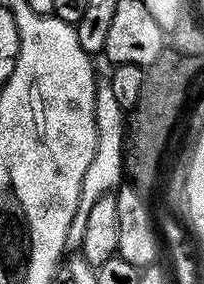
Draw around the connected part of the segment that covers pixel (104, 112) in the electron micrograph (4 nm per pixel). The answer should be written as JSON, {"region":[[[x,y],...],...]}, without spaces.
{"region":[[[103,84],[95,92],[95,123],[97,124],[97,148],[93,152],[93,164],[85,171],[81,200],[77,204],[77,216],[73,216],[73,224],[69,224],[66,244],[71,250],[78,249],[85,233],[85,222],[93,204],[102,197],[110,195],[125,178],[125,111],[113,96],[113,88]]]}

